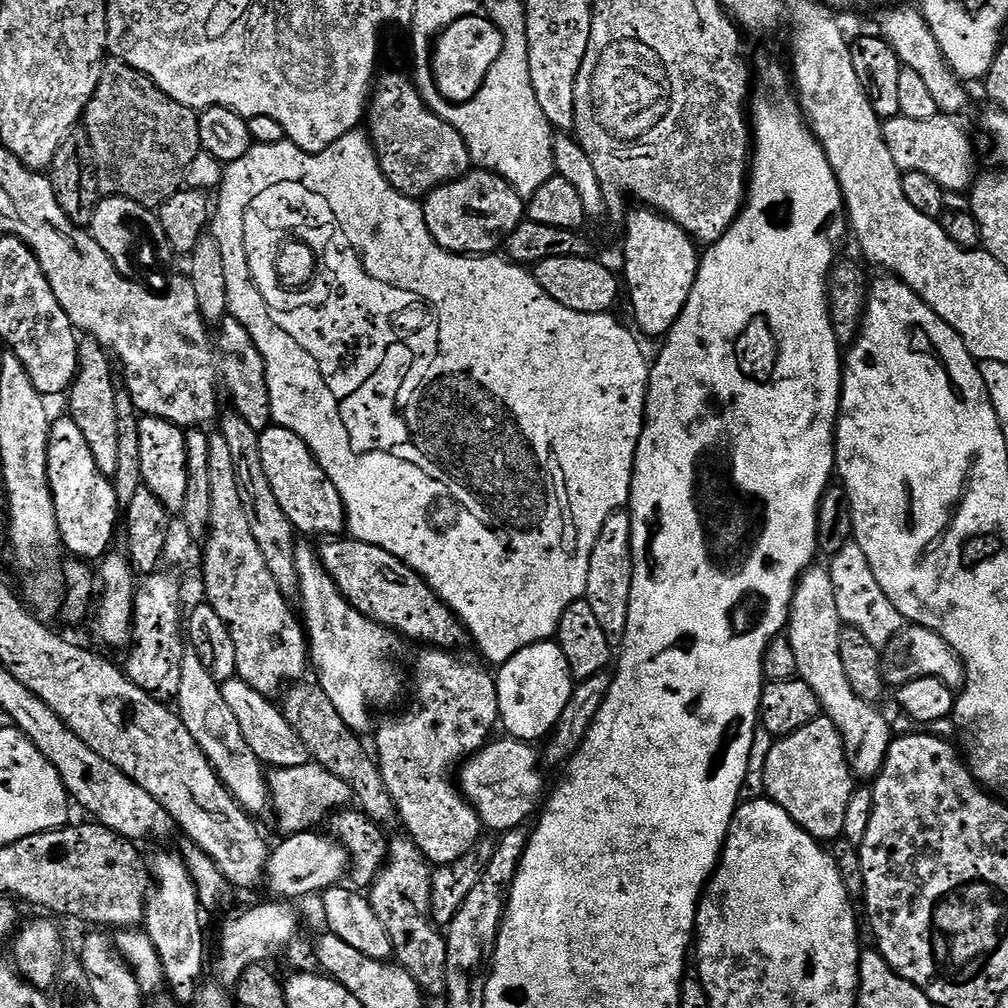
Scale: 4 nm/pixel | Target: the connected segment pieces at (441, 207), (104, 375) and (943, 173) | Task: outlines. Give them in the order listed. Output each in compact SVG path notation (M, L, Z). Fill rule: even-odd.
M469 170L460 180L452 180L448 184L438 186L429 192L423 201L424 221L438 246L448 252L461 254L492 254L505 243L505 240L520 223L526 219L526 200L519 196L517 185L503 180L495 170Z
M84 338L79 341L80 357L76 367L76 378L67 393L70 419L86 437L90 454L98 462L98 470L106 477L113 477L118 470L118 414L116 413L116 393L118 380L112 377L112 364L109 353L100 347L98 341Z
M912 114L889 116L883 121L884 140L890 146L890 154L894 154L894 162L900 167L901 173L918 171L932 178L945 193L967 193L974 183L972 176L972 144L968 141L968 132L959 124L952 114L932 114L927 118L917 118Z

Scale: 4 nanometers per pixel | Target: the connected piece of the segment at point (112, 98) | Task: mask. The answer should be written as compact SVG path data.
M115 58L104 61L98 86L84 111L82 128L87 133L89 144L93 148L94 162L97 163L97 176L100 191L104 196L121 196L138 202L149 210L159 210L170 198L174 198L185 187L190 162L198 158L202 151L197 109L188 108L160 89L149 76L134 70L126 62Z

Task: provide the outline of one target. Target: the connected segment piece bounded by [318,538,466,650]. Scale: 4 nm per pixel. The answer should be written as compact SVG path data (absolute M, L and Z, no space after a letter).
M332 538L321 544L324 545L319 545L318 555L322 566L354 610L397 634L421 640L424 646L459 649L460 639L466 636L464 625L413 568L403 564L394 554L361 540Z

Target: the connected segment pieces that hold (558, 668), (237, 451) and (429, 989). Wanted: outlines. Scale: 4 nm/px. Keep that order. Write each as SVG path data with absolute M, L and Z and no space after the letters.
M531 644L518 650L514 658L499 665L495 677L500 707L499 723L502 728L504 724L508 731L505 733L513 740L543 741L555 728L558 718L562 718L562 710L566 710L566 702L570 702L574 687L572 671L559 644Z
M235 410L221 415L218 420L218 434L226 438L230 446L230 455L234 457L234 474L238 478L238 494L242 498L242 506L246 510L246 522L250 522L250 534L254 534L254 542L258 542L258 550L262 550L262 558L266 558L266 566L270 566L270 574L274 574L274 582L285 594L292 594L298 588L296 570L296 549L298 533L292 527L290 518L286 518L282 506L278 506L278 498L274 498L274 490L270 490L270 480L262 470L262 450L260 449L260 433L250 426Z
M410 839L392 840L388 845L388 859L376 876L366 899L378 922L386 928L392 943L395 963L405 968L414 982L429 997L445 995L447 939L441 929L430 922L428 902L432 885L432 868Z

